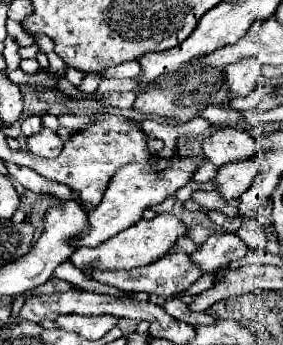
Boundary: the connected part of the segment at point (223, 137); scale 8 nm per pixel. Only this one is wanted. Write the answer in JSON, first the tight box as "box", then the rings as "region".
{"box":[201,126,257,166],"region":[[[231,126],[213,130],[211,136],[203,138],[201,148],[215,166],[251,158],[257,152],[257,144],[251,138],[251,134],[239,128],[231,128]]]}

